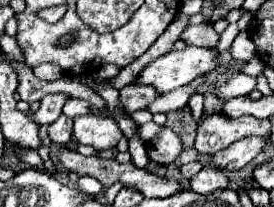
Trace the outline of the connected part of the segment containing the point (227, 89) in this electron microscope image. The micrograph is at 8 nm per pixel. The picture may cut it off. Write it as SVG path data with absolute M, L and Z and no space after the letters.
M235 74L233 78L229 78L221 88L217 88L217 96L229 100L229 98L235 98L235 96L245 96L253 90L255 86L255 80L253 76L247 76L247 74Z

